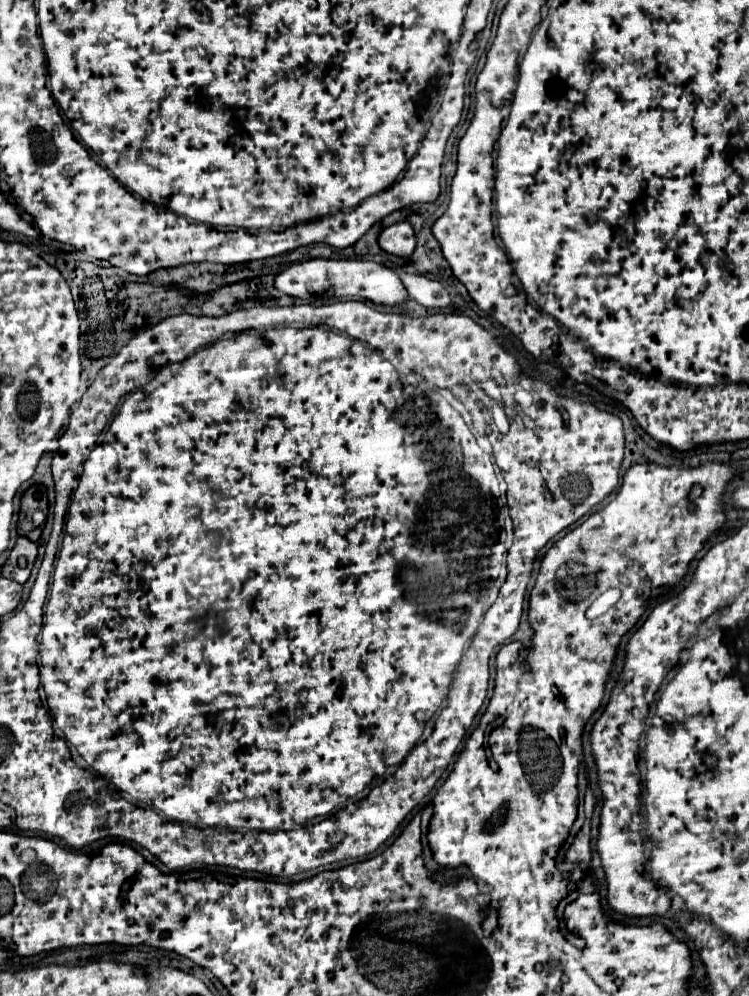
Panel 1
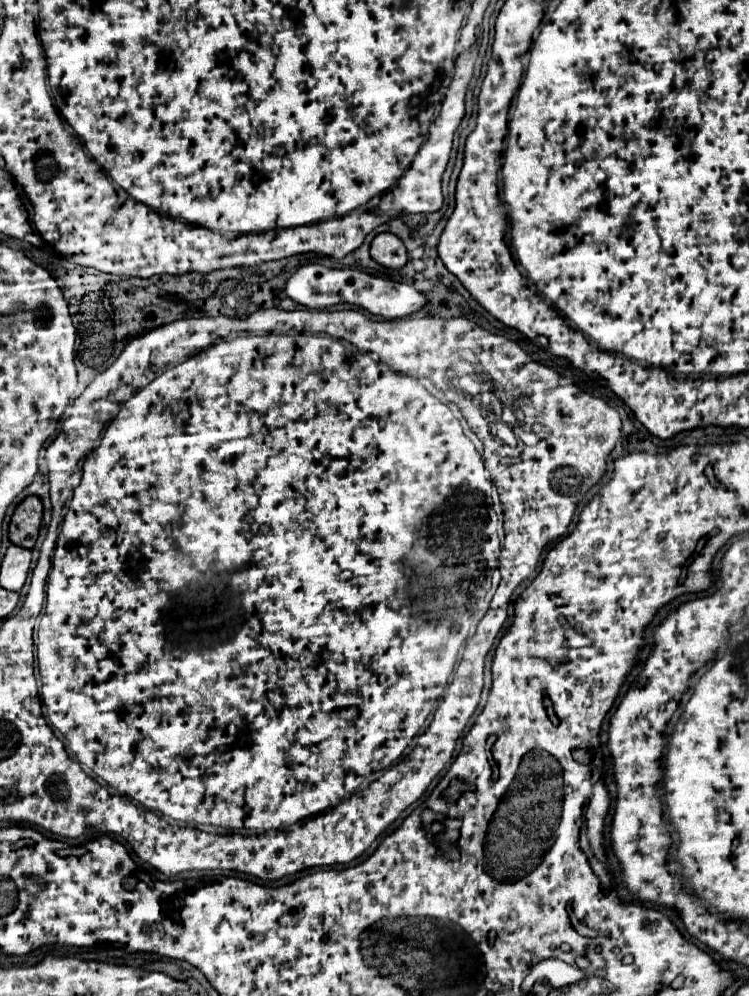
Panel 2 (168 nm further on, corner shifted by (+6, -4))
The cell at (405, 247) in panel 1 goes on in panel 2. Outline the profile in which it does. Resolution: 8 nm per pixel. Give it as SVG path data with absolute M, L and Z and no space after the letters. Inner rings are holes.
M390 232L378 234L372 240L370 246L370 256L384 268L392 268L392 270L400 270L406 262L408 262L408 254L406 248L402 244L402 240Z

